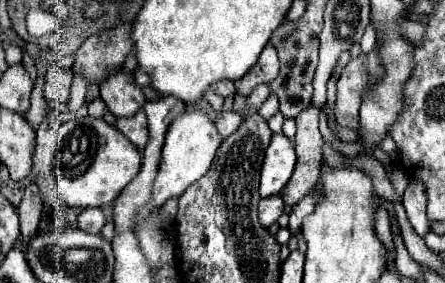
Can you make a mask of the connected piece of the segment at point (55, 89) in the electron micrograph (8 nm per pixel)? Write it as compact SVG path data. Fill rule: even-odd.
M54 63L46 73L46 85L44 85L46 101L64 105L70 95L70 85L72 85L72 71L62 69L58 63Z

